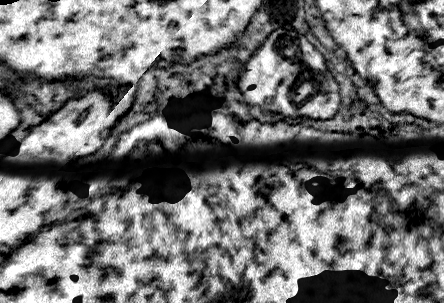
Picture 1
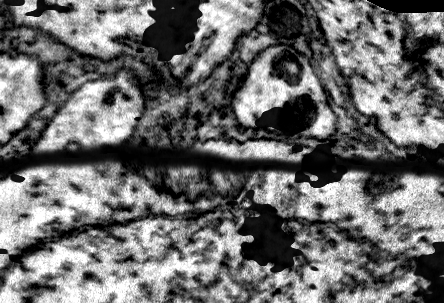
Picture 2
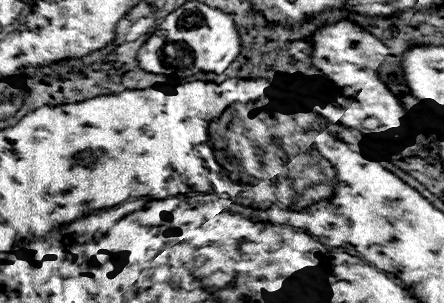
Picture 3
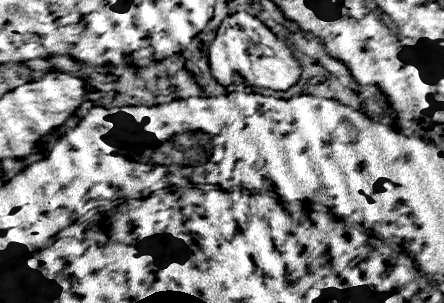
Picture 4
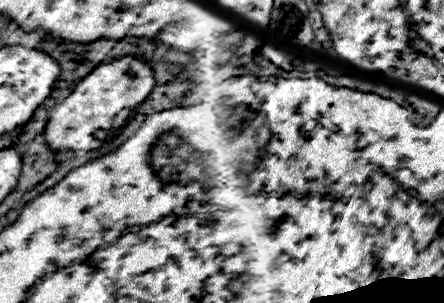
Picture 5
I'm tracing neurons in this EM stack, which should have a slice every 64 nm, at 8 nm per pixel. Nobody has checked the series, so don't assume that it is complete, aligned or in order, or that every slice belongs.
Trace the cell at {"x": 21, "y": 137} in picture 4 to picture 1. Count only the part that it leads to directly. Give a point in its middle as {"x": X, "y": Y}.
{"x": 45, "y": 152}

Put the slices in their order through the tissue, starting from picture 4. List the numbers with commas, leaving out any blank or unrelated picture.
4, 5, 1, 2, 3

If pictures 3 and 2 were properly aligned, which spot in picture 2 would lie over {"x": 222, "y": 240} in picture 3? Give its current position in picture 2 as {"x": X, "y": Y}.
{"x": 217, "y": 240}

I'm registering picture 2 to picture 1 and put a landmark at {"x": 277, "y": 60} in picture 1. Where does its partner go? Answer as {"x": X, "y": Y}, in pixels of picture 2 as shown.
{"x": 280, "y": 84}

